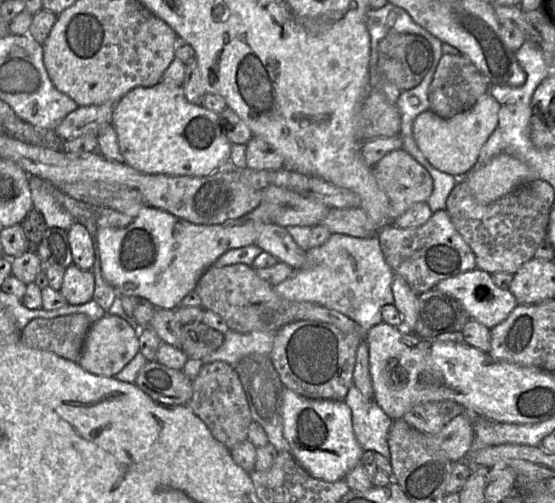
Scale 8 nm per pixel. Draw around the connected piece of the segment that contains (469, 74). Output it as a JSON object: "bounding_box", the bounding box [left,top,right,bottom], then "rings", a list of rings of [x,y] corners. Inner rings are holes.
{"bounding_box":[428,54,489,118],"rings":[[[443,54],[428,89],[430,110],[442,118],[454,117],[471,108],[481,96],[488,93],[489,87],[488,78],[478,70],[467,56],[464,54]]]}

